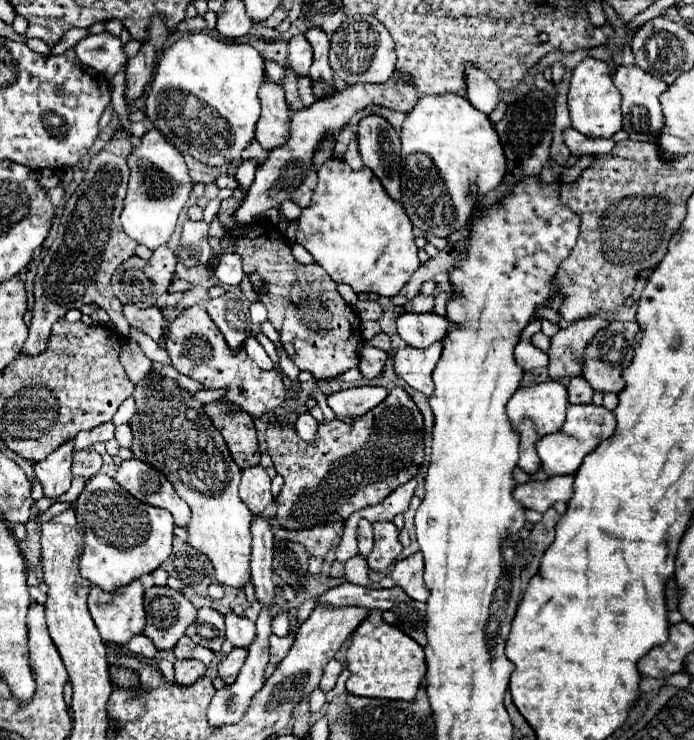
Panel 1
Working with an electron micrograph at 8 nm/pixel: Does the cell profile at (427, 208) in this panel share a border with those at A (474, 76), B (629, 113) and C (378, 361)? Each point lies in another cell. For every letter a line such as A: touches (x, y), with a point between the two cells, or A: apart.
A: touches (474, 106)
B: apart
C: apart

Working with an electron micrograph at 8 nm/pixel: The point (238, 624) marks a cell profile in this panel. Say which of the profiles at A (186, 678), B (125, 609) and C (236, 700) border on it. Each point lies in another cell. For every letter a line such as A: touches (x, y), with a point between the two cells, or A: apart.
A: apart
B: apart
C: touches (255, 636)

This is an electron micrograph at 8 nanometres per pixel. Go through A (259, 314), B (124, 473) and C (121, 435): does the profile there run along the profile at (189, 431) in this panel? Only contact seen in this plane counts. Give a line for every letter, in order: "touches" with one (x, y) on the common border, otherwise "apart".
A: apart
B: touches (170, 483)
C: touches (131, 435)

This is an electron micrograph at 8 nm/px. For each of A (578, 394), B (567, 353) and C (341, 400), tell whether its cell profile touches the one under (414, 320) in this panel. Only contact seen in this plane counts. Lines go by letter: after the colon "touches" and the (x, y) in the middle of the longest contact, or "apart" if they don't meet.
A: apart
B: apart
C: apart

